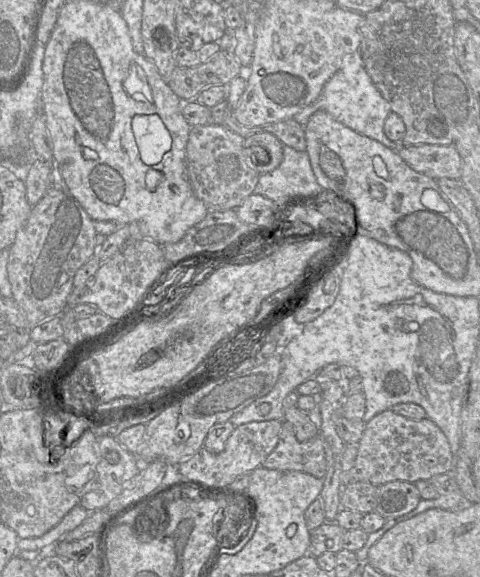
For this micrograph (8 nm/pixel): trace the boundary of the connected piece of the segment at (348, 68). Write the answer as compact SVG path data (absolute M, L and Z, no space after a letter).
M359 51L346 54L339 70L327 81L318 99L304 108L293 119L305 127L310 117L324 110L336 121L384 146L397 150L400 143L388 139L384 133L384 123L392 112L389 103L382 97L368 75Z

